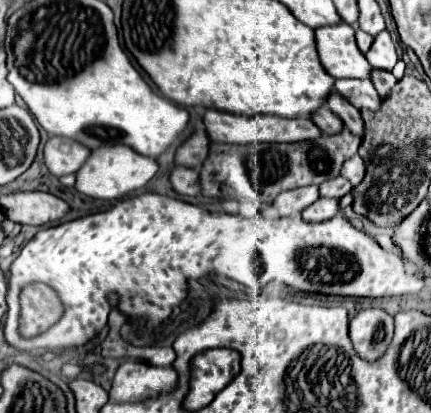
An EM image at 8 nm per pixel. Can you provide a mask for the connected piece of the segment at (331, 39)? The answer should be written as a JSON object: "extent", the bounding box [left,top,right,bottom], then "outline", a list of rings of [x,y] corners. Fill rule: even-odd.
{"extent":[316,24,372,80],"outline":[[[348,24],[324,26],[316,30],[316,48],[322,66],[334,78],[370,80],[372,66],[358,50],[354,28]]]}

